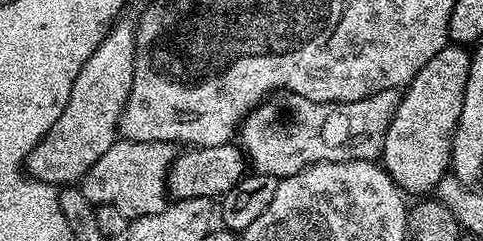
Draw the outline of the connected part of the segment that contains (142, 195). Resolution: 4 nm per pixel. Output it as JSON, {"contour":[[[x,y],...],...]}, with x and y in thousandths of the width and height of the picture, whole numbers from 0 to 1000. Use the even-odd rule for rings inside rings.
{"contour":[[[236,585],[207,676],[211,705],[211,788],[195,772],[195,722],[178,718],[166,743],[166,780],[174,813],[186,822],[186,842],[199,855],[232,846],[246,880],[257,880],[263,913],[290,896],[321,888],[337,867],[348,822],[344,722],[364,651],[364,606],[358,589],[263,589]],[[337,834],[337,838],[335,838]]]}

